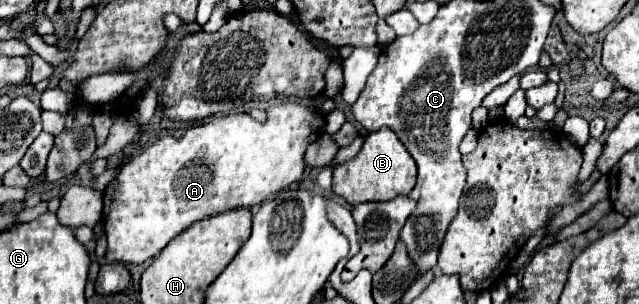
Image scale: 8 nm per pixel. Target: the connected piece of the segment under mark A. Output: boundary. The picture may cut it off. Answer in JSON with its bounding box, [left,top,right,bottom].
[102,97,324,263]

